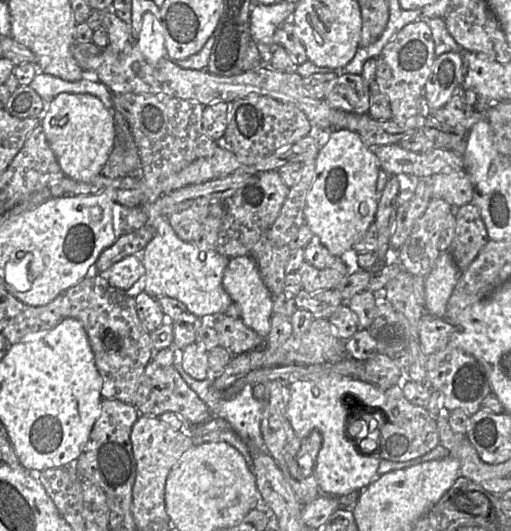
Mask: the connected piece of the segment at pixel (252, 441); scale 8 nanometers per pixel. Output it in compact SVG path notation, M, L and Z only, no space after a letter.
M174 350L173 366L188 386L208 406L212 417L220 417L229 422L232 429L253 449L264 449L264 440L261 433L261 421L266 404L264 400L256 399L253 396L254 385L246 384L236 395L227 396L224 391L220 391L214 387L215 377L212 374L209 374L209 376L204 380L196 380L183 370L182 350Z

